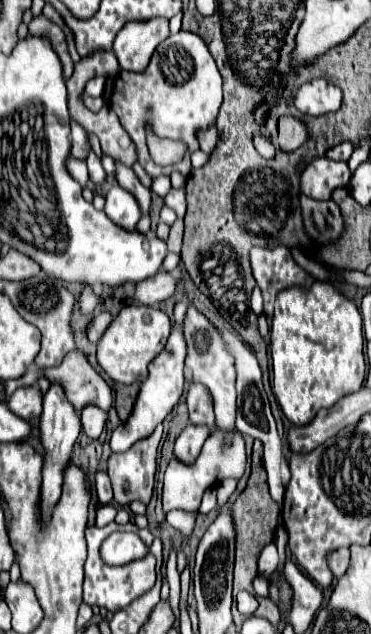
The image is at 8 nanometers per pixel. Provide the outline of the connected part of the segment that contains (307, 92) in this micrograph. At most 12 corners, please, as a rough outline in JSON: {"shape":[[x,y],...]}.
{"shape":[[312,79],[296,91],[294,105],[312,117],[334,113],[342,89]]}

